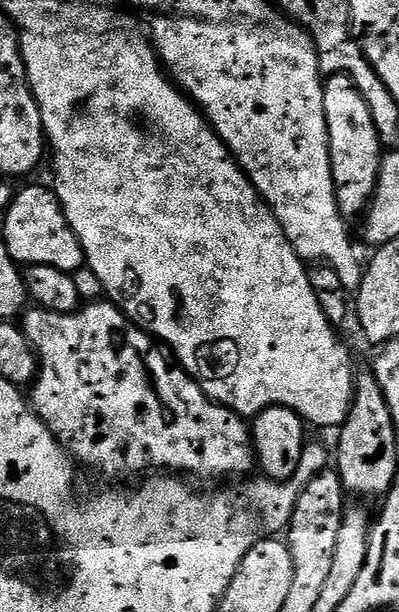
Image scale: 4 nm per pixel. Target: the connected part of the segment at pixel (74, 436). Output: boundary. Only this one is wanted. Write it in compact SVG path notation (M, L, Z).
M100 299L94 303L84 304L76 313L54 313L48 309L31 307L22 314L21 328L23 334L27 336L27 342L35 350L39 359L39 372L29 389L29 400L33 412L42 419L45 427L49 427L49 431L59 440L60 445L82 468L84 465L85 468L100 473L105 480L111 481L107 483L127 483L130 477L140 476L139 478L142 478L144 475L154 474L156 471L170 471L175 475L192 473L195 477L235 477L238 473L247 473L250 469L256 468L257 462L251 444L248 422L238 413L220 405L218 401L209 399L205 395L205 391L201 391L198 381L189 376L178 364L172 363L168 354L156 344L151 334L144 333L139 326L134 325L130 317L118 305Z

